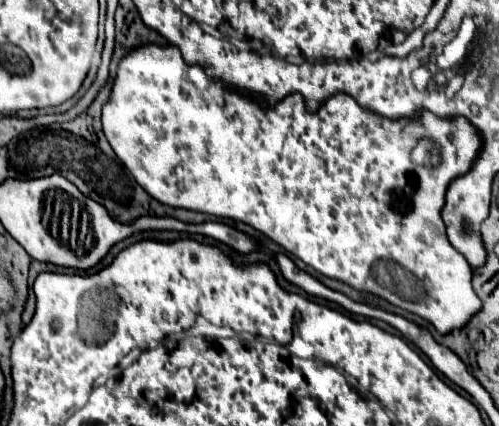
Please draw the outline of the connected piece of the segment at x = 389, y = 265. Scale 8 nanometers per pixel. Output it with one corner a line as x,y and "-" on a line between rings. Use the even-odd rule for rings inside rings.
145,44
145,46
137,46
129,50
127,56
119,60
119,68
113,80
109,102
103,104
101,122
103,122
103,132
113,152
119,156
125,168
129,168
137,184
157,202
165,206
173,206
173,208
185,208
185,210
211,214
215,218
229,218
229,220
239,220
243,224
249,224
251,228
259,230
263,236
279,244
287,254
293,254
295,258
303,260
309,268
317,270
319,274
341,280
355,290
371,292
387,300
393,306
399,306
411,314
417,314
425,318
427,322
431,322
439,334
463,328
465,322
469,322
477,312
481,312
481,300
471,286
473,270
469,262
449,244
447,234
445,234
445,224
439,214
443,208
449,182
467,174
473,162
477,160
479,152
483,150
483,140
481,140
479,130
463,116
439,118
431,114
429,110
421,110
417,116
409,120
389,120
389,118
377,116
375,112
369,112
367,108
361,108
357,100
353,100
353,96
345,96
345,94
331,96
329,100
325,100
325,104
321,104
321,108
317,108
317,112
309,112
305,108
305,100
301,100
301,96
297,94
285,96
285,100
281,100
281,104
273,104
273,108
261,108
261,104
257,104
257,100
253,100
251,96
231,90
221,80
207,76
201,64
187,64
181,58
181,52
177,46
-
419,140
431,140
439,146
439,162
435,166
429,166
429,164
419,166
411,160
411,150
419,144

